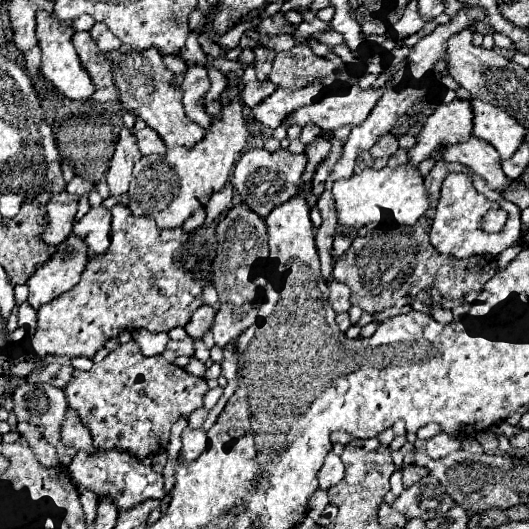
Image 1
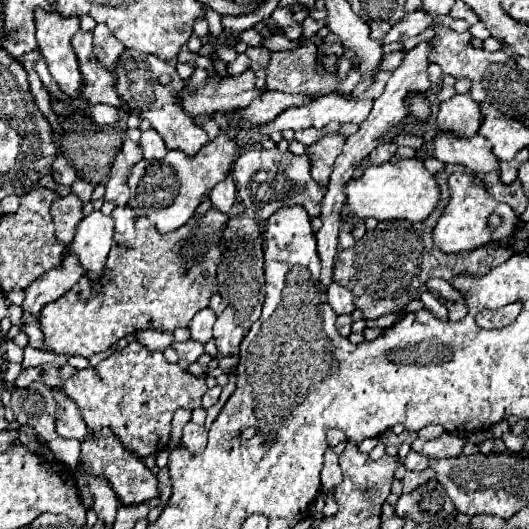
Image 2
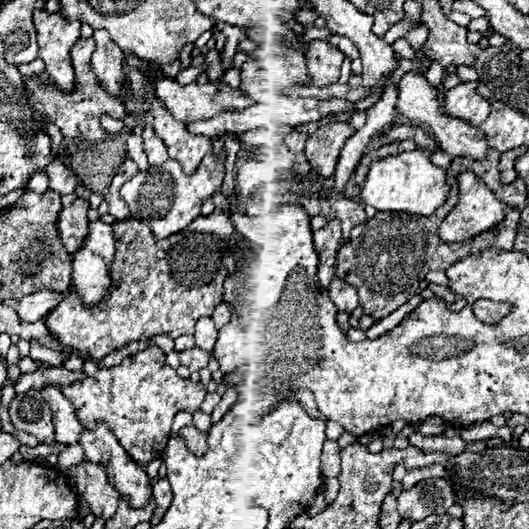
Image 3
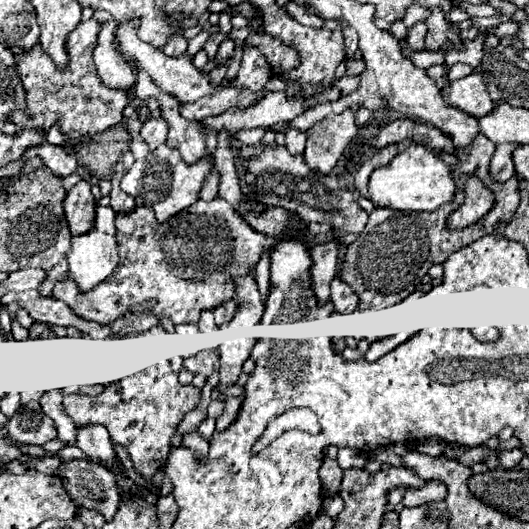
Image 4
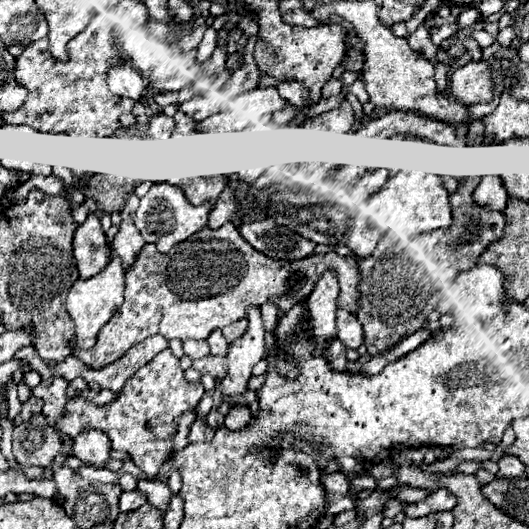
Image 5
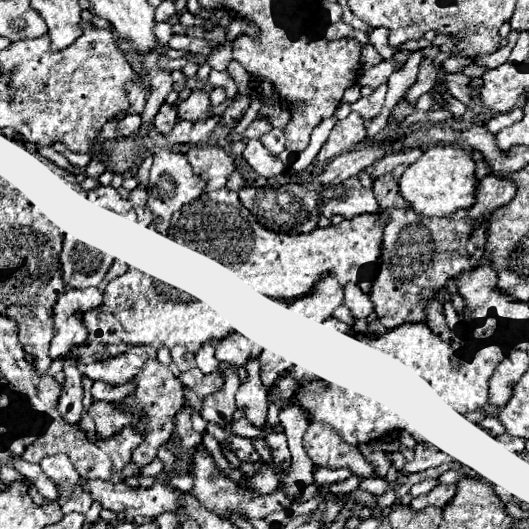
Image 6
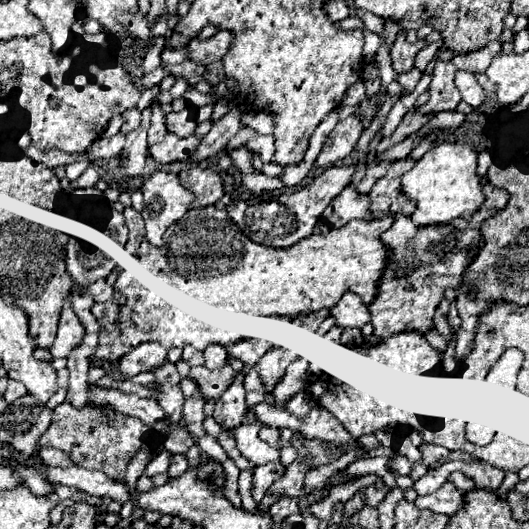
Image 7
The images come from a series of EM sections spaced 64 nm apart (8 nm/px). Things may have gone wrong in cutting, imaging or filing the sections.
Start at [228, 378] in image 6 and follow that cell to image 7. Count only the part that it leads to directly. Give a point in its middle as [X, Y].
[229, 410]

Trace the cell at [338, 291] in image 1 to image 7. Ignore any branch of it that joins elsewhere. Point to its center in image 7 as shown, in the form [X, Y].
[350, 313]

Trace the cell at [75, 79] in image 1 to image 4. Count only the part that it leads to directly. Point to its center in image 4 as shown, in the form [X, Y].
[59, 15]

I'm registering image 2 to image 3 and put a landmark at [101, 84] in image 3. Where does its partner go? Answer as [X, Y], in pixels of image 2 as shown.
[101, 77]

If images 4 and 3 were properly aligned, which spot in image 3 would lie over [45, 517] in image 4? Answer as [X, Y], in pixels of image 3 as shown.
[44, 514]

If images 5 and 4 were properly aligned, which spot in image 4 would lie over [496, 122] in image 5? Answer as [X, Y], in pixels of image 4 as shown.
[500, 128]

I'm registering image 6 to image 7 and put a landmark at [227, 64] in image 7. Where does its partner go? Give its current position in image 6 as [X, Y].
[233, 55]

